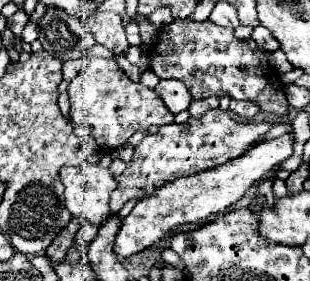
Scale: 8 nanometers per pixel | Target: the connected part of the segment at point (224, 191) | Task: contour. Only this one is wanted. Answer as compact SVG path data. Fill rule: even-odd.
M286 133L282 137L258 143L232 163L224 163L220 167L214 167L212 171L202 171L192 177L166 183L164 187L160 187L160 191L154 191L148 199L140 199L136 207L130 211L130 215L122 219L122 227L114 241L114 253L118 257L136 255L152 247L156 241L160 241L166 233L170 233L178 225L196 223L200 219L208 219L210 215L222 213L226 207L242 199L248 189L252 189L256 183L268 177L278 163L286 161L292 155L292 145L294 145L292 135Z

